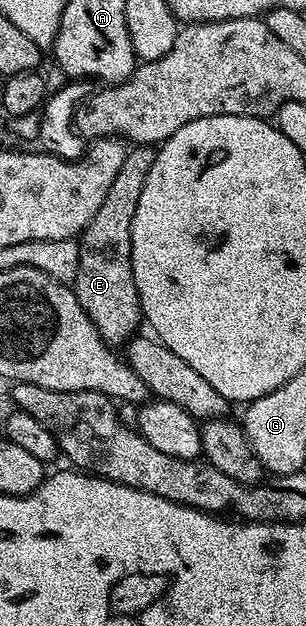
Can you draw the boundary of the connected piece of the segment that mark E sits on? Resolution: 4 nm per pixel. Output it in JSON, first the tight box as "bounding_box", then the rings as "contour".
{"bounding_box":[73,144,156,346],"contour":[[[149,144],[128,151],[125,162],[121,162],[121,170],[117,170],[117,178],[113,178],[113,186],[109,186],[109,194],[105,194],[105,202],[101,202],[101,210],[93,214],[89,226],[78,237],[79,261],[73,289],[82,310],[108,346],[126,345],[144,323],[131,269],[131,223],[133,214],[137,214],[137,202],[155,161],[155,153],[156,149]]]}

